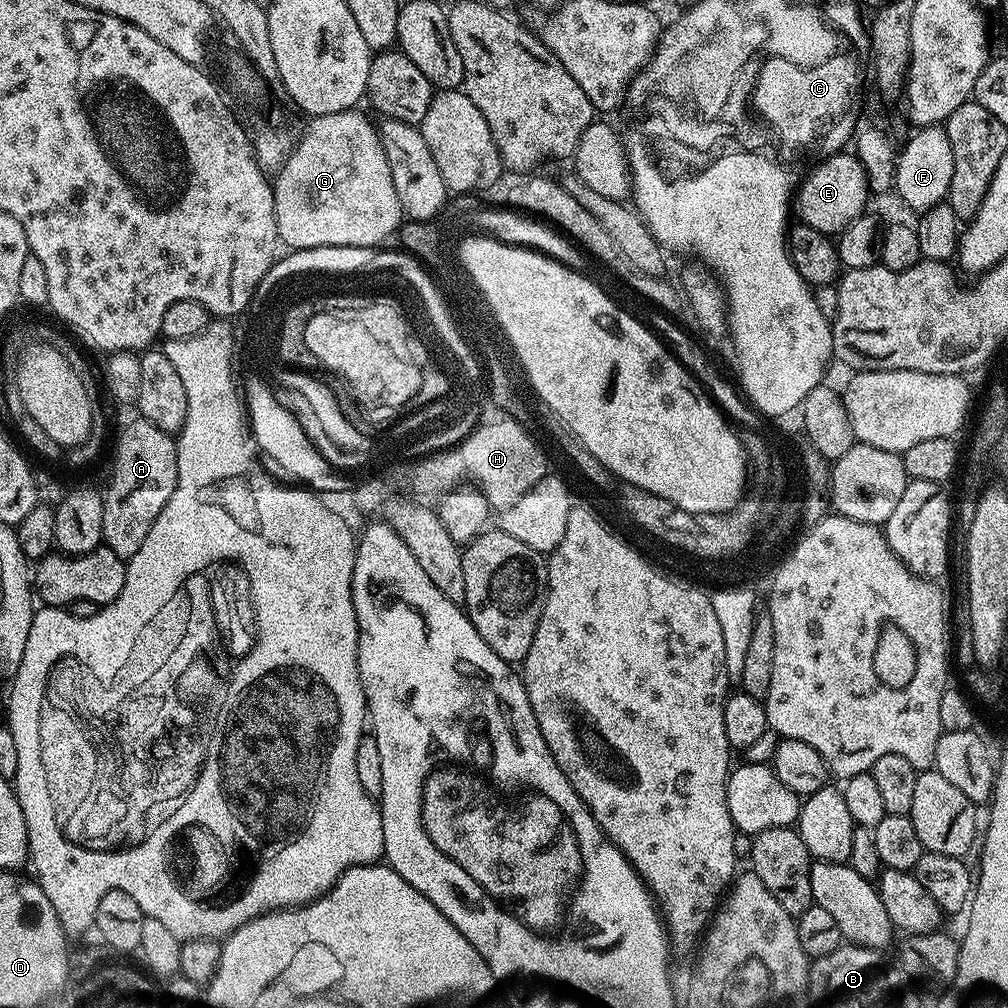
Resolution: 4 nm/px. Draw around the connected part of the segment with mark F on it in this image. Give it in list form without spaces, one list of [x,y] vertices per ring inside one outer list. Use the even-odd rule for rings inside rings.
[[[926,124],[915,131],[904,148],[902,144],[896,157],[894,191],[901,196],[908,210],[919,214],[947,201],[950,182],[954,178],[954,150],[950,150],[947,127]]]

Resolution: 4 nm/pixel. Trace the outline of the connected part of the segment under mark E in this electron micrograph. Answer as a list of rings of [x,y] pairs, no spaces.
[[[851,151],[836,152],[817,168],[810,169],[808,177],[805,180],[803,177],[794,192],[794,212],[804,219],[801,221],[807,227],[829,234],[843,232],[850,222],[854,222],[854,218],[865,215],[867,204],[869,207],[870,189],[866,170],[862,170],[862,162]]]

